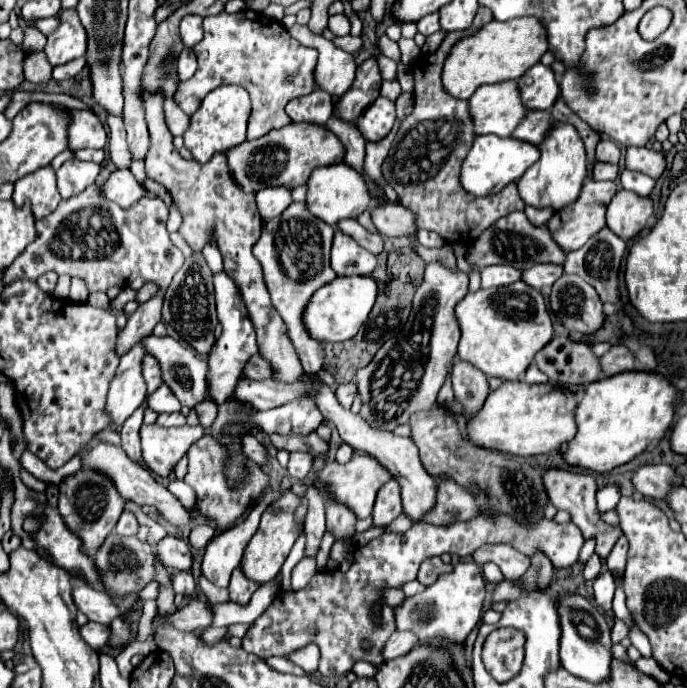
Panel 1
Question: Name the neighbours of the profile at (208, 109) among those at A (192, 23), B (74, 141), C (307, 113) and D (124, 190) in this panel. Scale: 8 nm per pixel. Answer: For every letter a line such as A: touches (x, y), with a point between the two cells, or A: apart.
A: apart
B: apart
C: apart
D: apart

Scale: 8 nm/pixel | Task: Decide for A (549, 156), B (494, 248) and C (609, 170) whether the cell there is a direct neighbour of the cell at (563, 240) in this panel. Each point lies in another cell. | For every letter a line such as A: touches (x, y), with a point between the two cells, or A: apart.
A: touches (574, 200)
B: touches (554, 240)
C: touches (603, 180)

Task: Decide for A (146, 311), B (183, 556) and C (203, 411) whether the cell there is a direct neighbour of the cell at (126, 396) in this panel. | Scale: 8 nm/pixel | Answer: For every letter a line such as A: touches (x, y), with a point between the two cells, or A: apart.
A: touches (131, 346)
B: apart
C: apart

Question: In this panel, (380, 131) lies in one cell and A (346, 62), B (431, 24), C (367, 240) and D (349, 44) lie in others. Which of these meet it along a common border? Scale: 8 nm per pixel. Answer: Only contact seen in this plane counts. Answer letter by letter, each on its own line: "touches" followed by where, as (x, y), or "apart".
A: apart
B: apart
C: apart
D: apart

